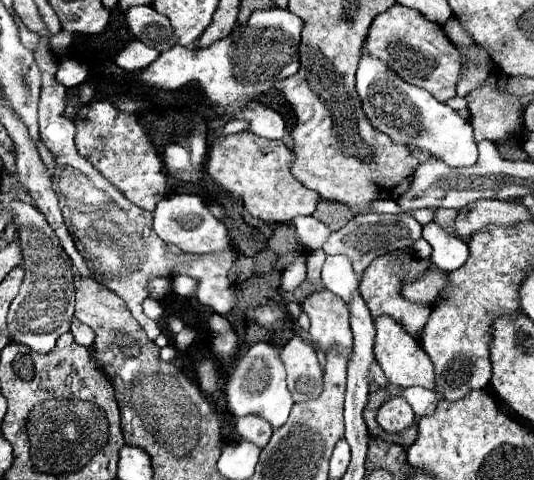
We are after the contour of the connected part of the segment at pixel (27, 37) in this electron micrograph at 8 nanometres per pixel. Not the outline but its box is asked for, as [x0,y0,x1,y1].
[19,23,39,51]

